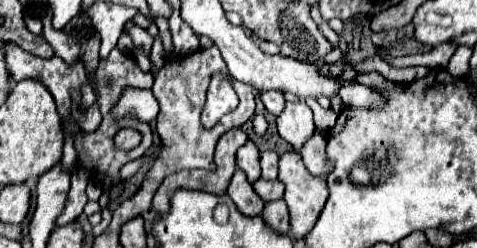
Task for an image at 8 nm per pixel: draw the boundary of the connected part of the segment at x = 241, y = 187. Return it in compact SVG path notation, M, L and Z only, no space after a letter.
M236 170L232 176L232 182L228 186L228 196L234 200L234 204L238 206L238 210L246 216L258 216L262 214L264 208L264 200L254 192L252 184L246 180L242 170Z

